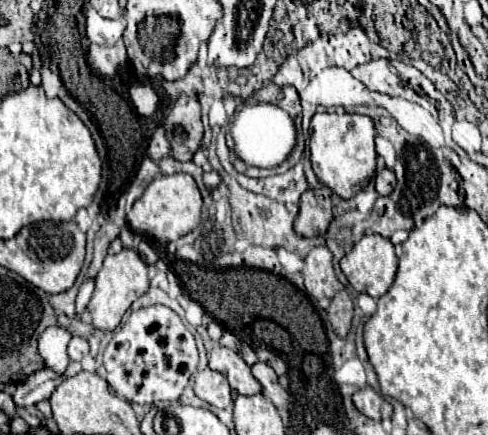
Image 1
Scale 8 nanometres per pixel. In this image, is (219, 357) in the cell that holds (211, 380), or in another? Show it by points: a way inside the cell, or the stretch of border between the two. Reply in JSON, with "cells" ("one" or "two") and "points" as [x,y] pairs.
{"cells":"two","points":[[209,368],[213,369],[214,371],[219,371],[220,373],[222,373],[222,375],[224,375],[224,377],[228,379],[231,390]]}

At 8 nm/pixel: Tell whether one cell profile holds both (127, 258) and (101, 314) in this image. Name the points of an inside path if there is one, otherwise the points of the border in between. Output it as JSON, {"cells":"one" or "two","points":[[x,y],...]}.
{"cells":"one","points":[[105,283]]}

